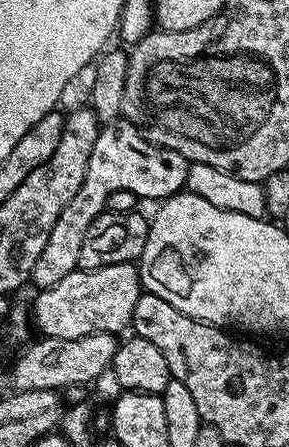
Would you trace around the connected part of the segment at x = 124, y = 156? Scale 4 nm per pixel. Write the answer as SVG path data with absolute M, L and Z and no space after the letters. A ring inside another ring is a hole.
M125 118L105 125L99 131L96 146L92 146L84 186L76 190L76 198L72 198L72 202L64 206L60 218L56 218L56 226L52 226L52 234L48 234L48 246L44 246L44 254L36 258L36 266L32 266L29 283L35 284L38 290L51 288L60 278L68 278L68 274L79 271L84 234L88 234L88 226L96 222L99 214L107 211L108 198L116 194L116 190L128 190L143 201L161 202L185 189L190 165L191 161L186 160L184 154L150 143L145 134Z

